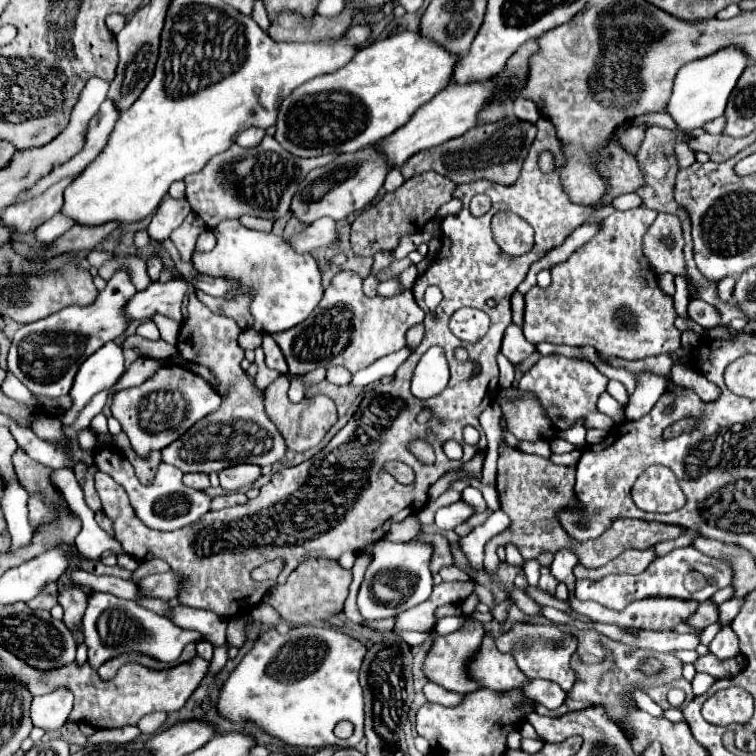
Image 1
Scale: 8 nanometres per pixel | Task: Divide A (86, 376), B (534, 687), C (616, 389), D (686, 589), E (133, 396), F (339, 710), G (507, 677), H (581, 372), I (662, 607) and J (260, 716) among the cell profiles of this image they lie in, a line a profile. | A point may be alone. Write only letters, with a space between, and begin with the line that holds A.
A
B
C
D
E
F J
G
H
I

